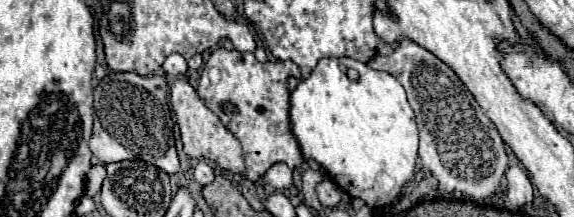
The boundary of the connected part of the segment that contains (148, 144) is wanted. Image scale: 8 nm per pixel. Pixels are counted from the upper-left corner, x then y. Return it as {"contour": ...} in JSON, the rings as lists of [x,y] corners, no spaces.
{"contour":[[[107,73],[95,87],[95,123],[93,135],[89,139],[89,147],[93,155],[99,157],[101,163],[125,161],[125,159],[143,159],[165,173],[173,175],[179,171],[179,157],[175,151],[173,139],[173,119],[171,109],[167,103],[167,77],[165,75],[151,75],[139,77],[135,73]]]}

